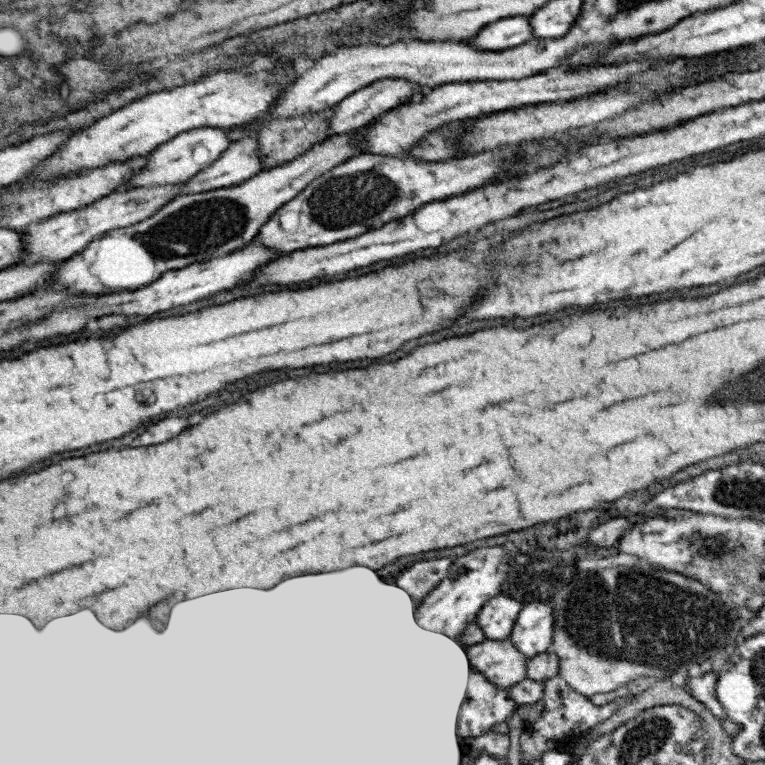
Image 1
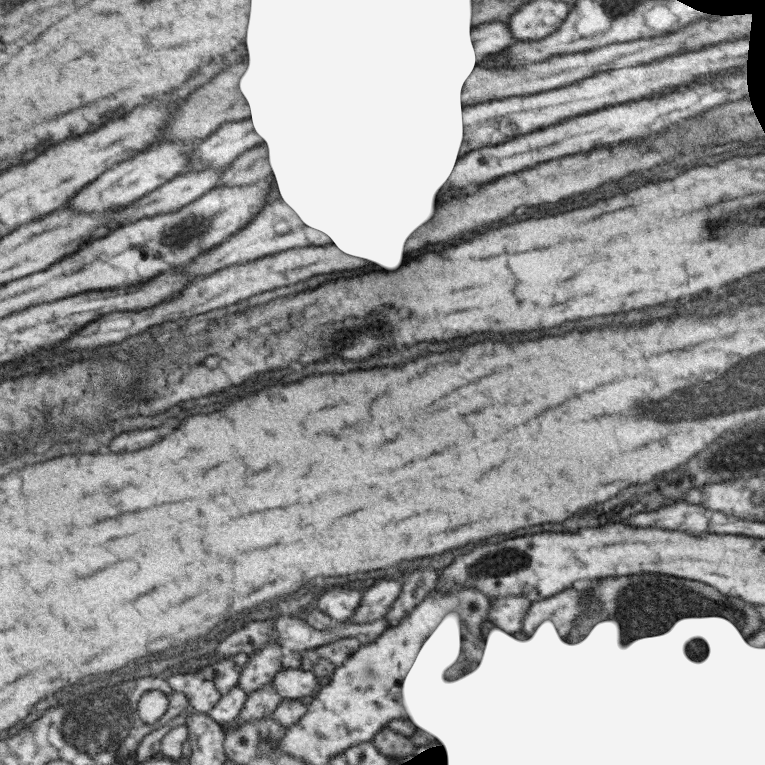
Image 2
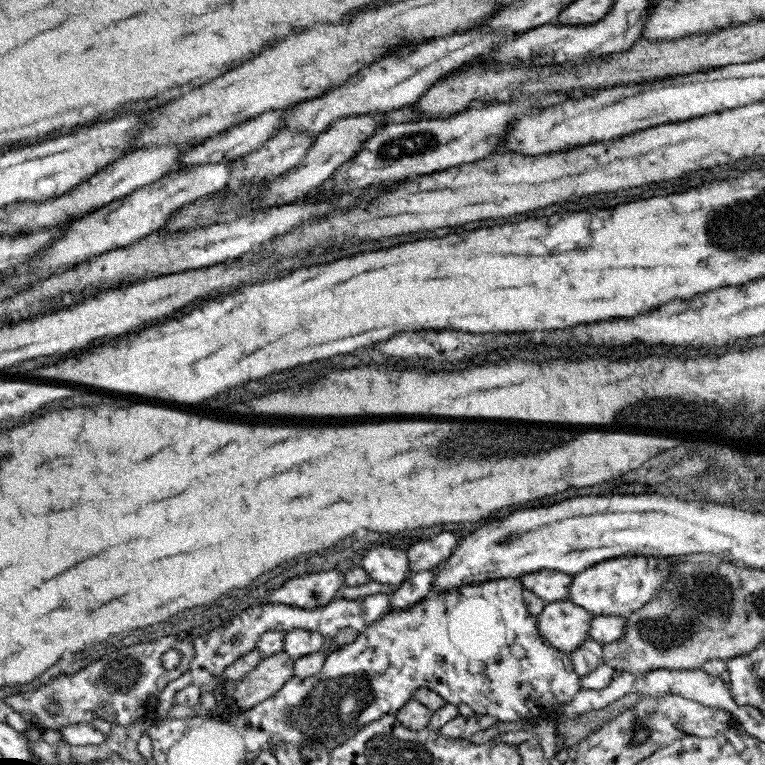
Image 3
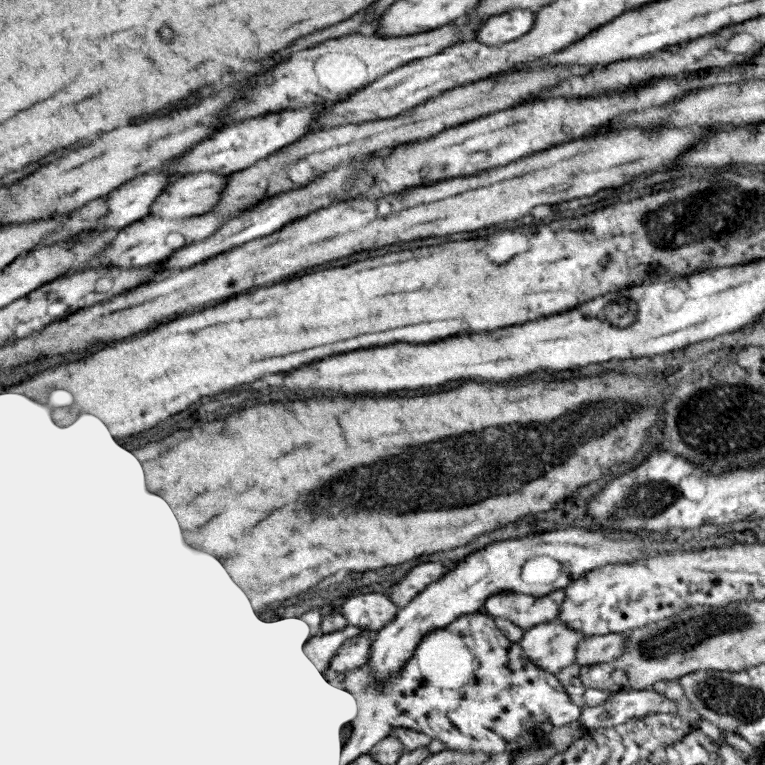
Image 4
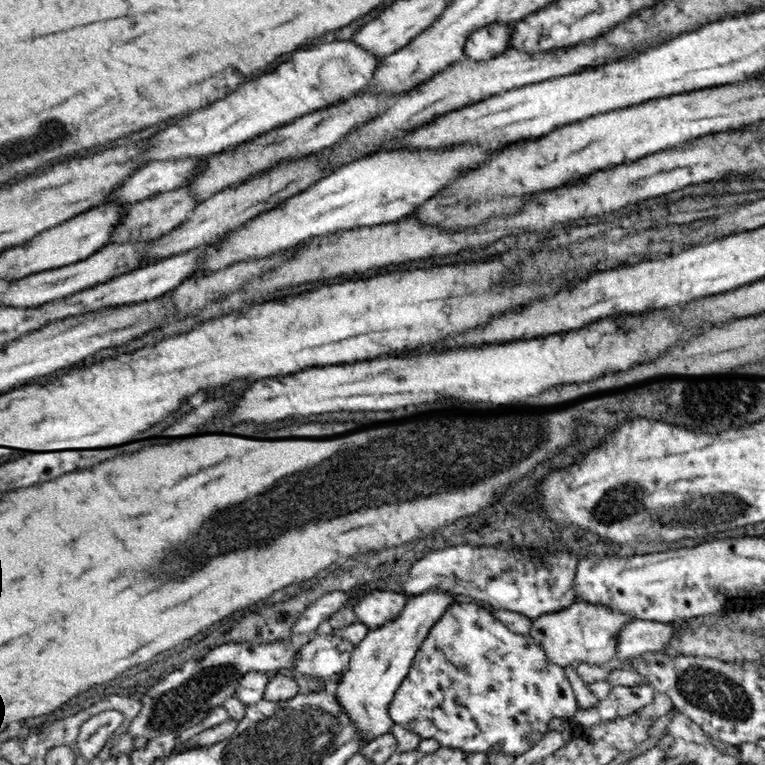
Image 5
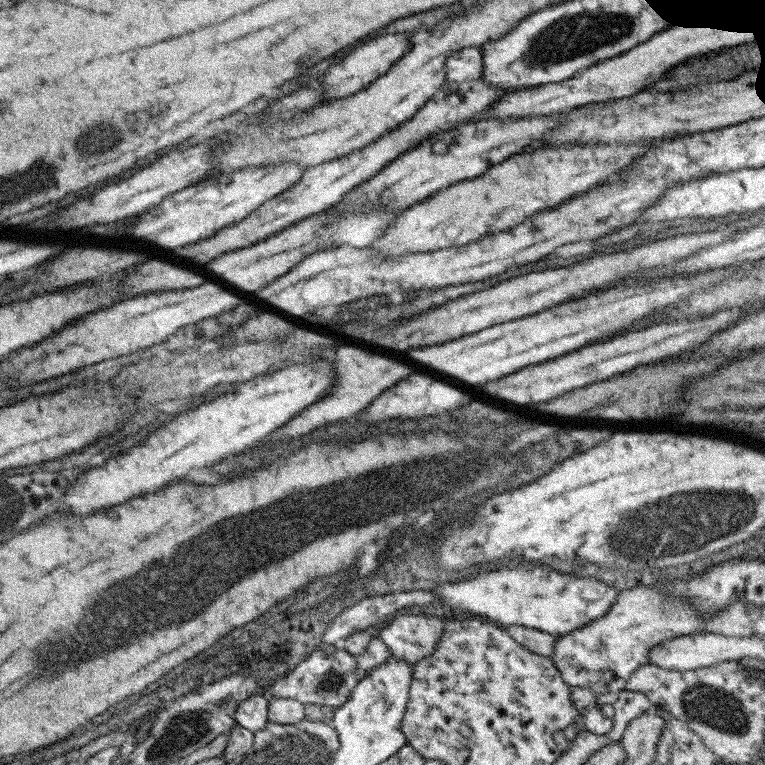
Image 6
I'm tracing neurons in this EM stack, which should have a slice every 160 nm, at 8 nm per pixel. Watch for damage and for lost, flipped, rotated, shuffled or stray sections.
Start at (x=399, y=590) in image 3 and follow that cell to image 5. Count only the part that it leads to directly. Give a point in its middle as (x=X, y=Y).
(x=325, y=657)

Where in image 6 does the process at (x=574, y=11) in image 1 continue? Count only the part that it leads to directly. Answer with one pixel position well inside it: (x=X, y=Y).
(x=463, y=65)

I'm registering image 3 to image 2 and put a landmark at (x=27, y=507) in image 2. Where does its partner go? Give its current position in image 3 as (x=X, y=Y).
(x=65, y=451)

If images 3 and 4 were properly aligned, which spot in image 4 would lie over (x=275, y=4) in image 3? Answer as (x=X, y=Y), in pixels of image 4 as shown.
(x=212, y=34)

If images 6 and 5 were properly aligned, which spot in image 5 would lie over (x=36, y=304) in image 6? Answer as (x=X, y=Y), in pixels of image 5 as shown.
(x=28, y=308)

